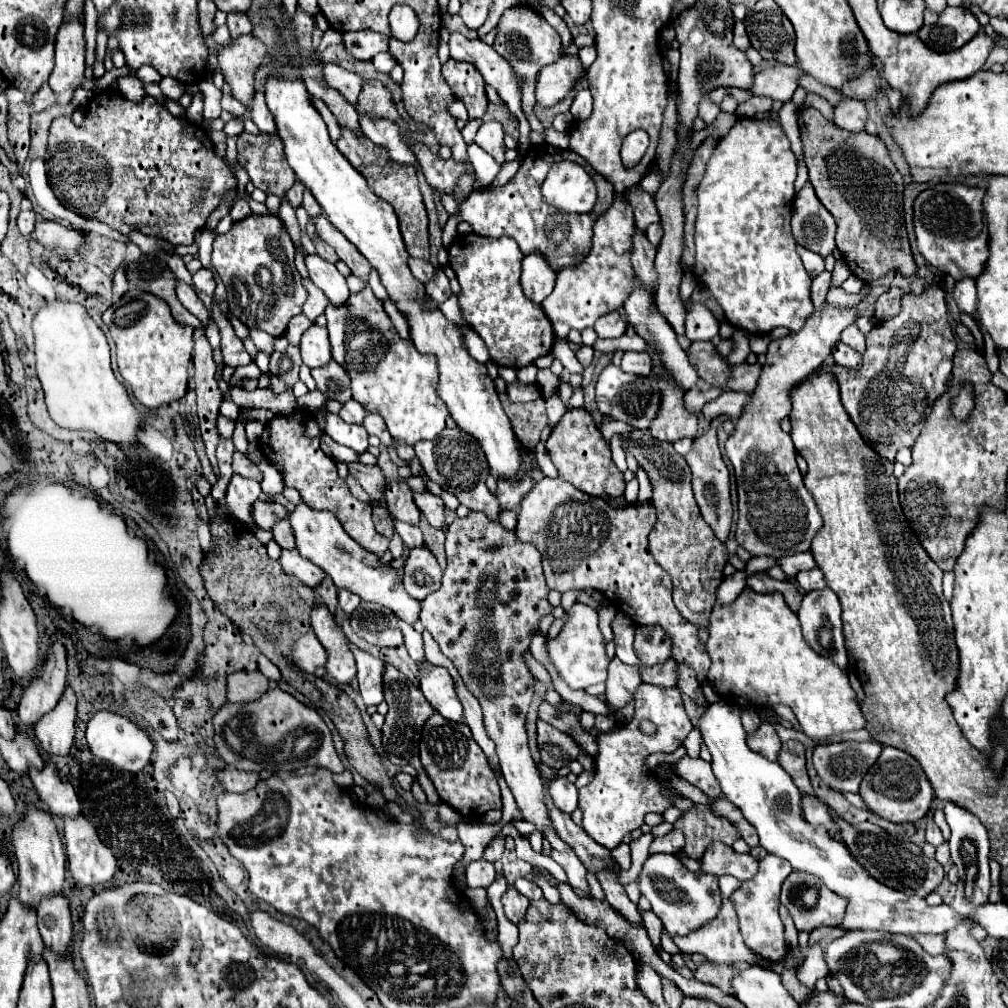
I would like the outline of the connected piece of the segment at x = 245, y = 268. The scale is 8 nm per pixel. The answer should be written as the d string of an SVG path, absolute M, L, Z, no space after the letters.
M249 215L237 221L231 231L215 237L211 265L227 287L231 313L247 327L257 327L279 337L285 333L289 319L301 313L307 291L293 263L293 251L293 241L283 221L275 215Z

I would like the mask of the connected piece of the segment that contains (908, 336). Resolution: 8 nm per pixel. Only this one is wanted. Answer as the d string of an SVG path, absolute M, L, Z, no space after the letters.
M931 285L921 295L905 293L899 315L877 323L867 333L867 349L859 369L821 365L821 371L837 379L841 403L861 437L881 457L895 459L897 449L915 445L935 399L947 391L955 349L955 337L947 323L945 293Z

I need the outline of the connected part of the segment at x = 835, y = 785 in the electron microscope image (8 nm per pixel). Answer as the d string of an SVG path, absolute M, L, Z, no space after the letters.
M877 741L817 745L813 751L813 765L827 787L841 793L857 793L865 771L869 771L869 767L877 761L879 753L881 745Z

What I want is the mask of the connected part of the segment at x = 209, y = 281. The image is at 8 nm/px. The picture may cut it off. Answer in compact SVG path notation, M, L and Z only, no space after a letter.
M199 269L195 275L193 275L193 287L209 297L215 295L215 279L213 279L213 273L209 269Z

